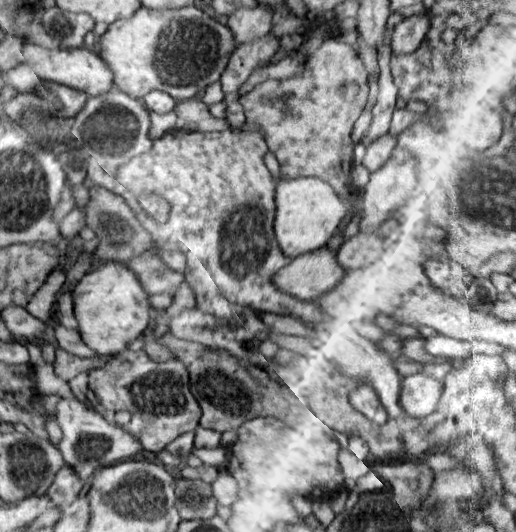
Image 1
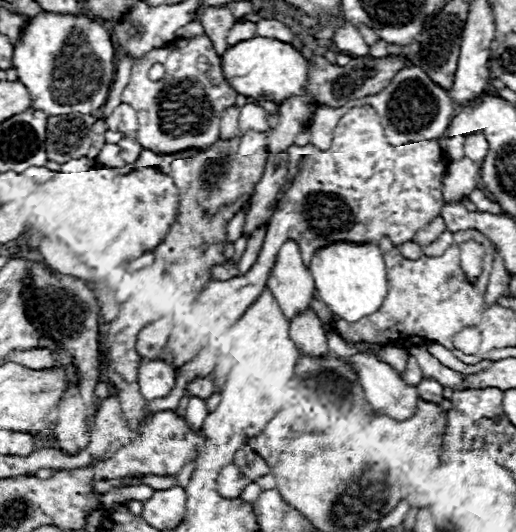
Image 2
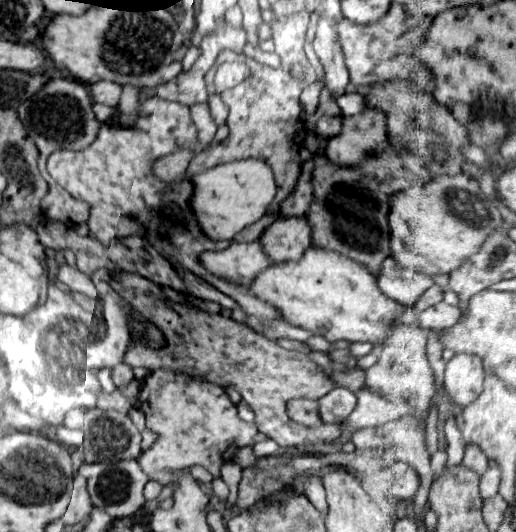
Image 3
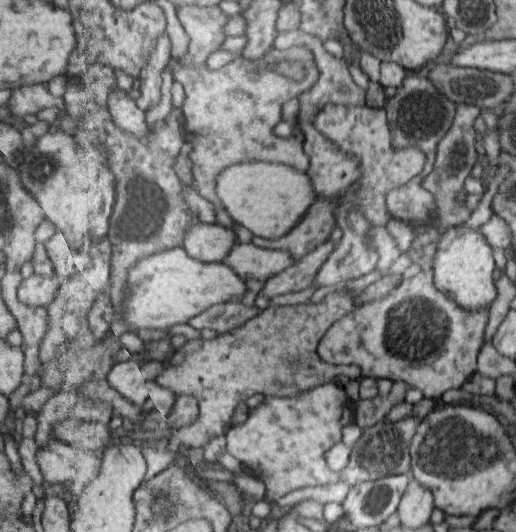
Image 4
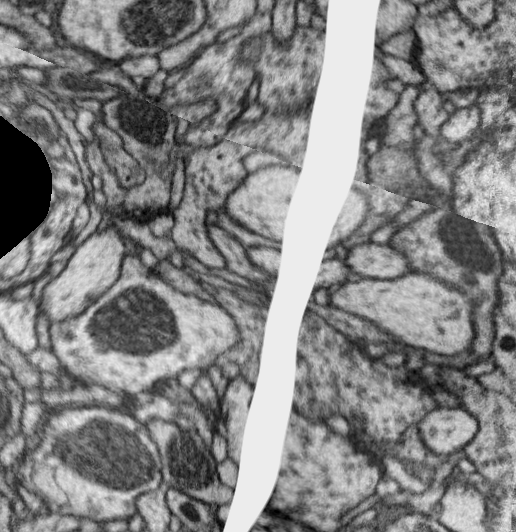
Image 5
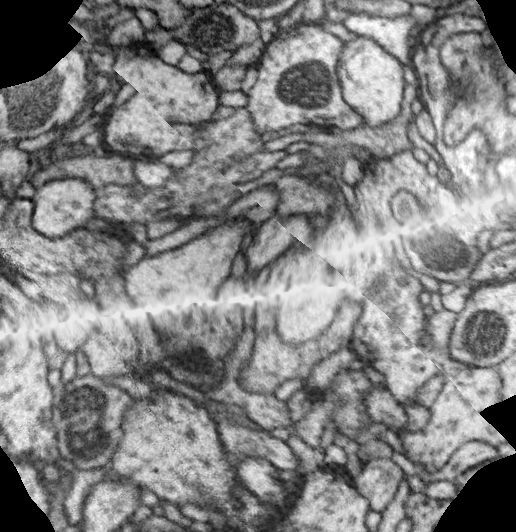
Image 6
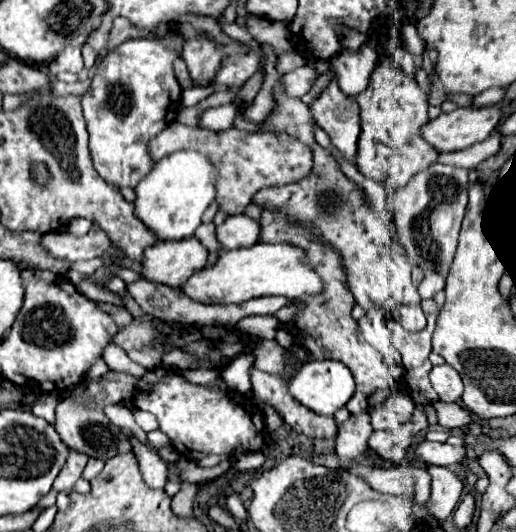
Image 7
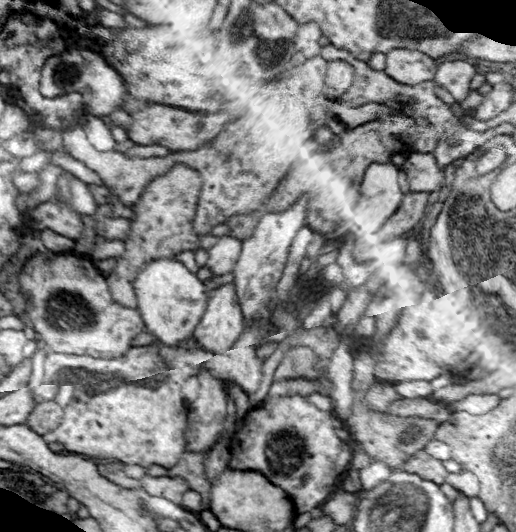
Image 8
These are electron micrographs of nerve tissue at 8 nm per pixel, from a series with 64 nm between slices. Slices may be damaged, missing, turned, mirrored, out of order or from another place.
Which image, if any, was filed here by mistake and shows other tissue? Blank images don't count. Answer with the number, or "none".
none

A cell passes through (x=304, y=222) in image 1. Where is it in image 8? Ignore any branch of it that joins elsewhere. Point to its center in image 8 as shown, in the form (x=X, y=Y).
(x=173, y=302)

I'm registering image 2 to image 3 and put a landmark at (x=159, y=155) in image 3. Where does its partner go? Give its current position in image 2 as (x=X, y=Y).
(x=389, y=195)

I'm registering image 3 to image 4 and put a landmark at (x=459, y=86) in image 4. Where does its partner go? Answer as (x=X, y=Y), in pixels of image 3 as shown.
(x=19, y=88)

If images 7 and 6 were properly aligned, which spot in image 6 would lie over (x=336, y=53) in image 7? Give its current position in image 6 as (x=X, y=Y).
(x=303, y=486)

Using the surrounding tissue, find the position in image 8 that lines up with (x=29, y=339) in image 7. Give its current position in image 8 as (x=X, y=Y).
(x=295, y=470)

